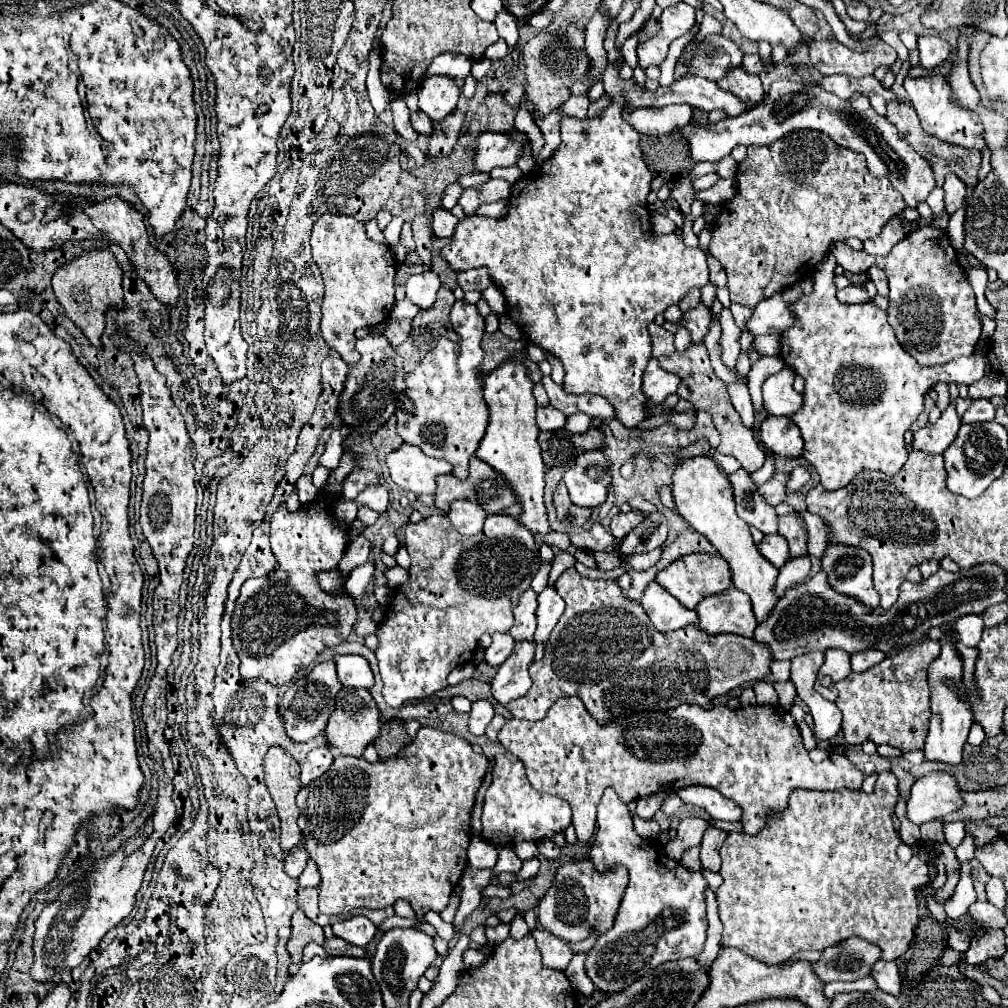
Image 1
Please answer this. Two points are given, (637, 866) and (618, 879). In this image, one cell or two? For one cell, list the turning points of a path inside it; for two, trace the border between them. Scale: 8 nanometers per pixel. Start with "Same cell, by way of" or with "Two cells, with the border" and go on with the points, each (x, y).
Two cells, with the border (593, 868), (596, 868), (597, 872), (603, 874), (612, 872), (619, 866), (625, 867), (628, 870), (629, 883), (620, 907)

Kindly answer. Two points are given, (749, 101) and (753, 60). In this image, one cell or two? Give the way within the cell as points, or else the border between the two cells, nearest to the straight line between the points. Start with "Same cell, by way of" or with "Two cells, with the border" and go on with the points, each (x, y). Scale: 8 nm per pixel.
Two cells, with the border (743, 66), (743, 68), (746, 70), (746, 73), (760, 76)

